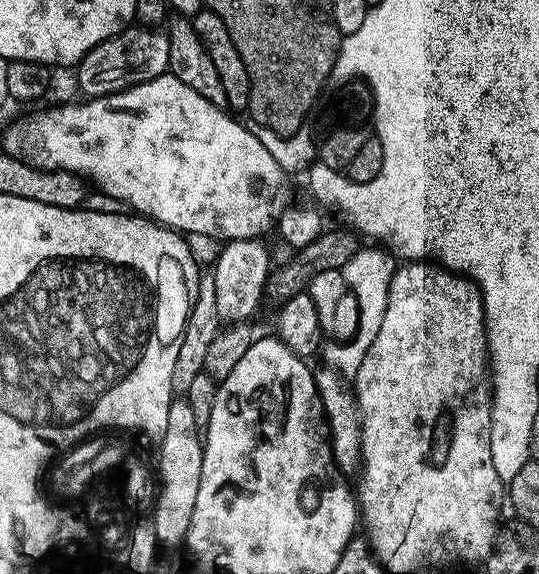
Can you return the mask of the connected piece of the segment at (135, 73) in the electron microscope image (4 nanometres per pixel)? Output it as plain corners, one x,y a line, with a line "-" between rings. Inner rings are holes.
128,26
113,38
103,40
95,48
88,50
75,67
77,86
82,95
98,98
104,94
114,94
135,83
143,83
168,71
170,42
168,35
150,27

